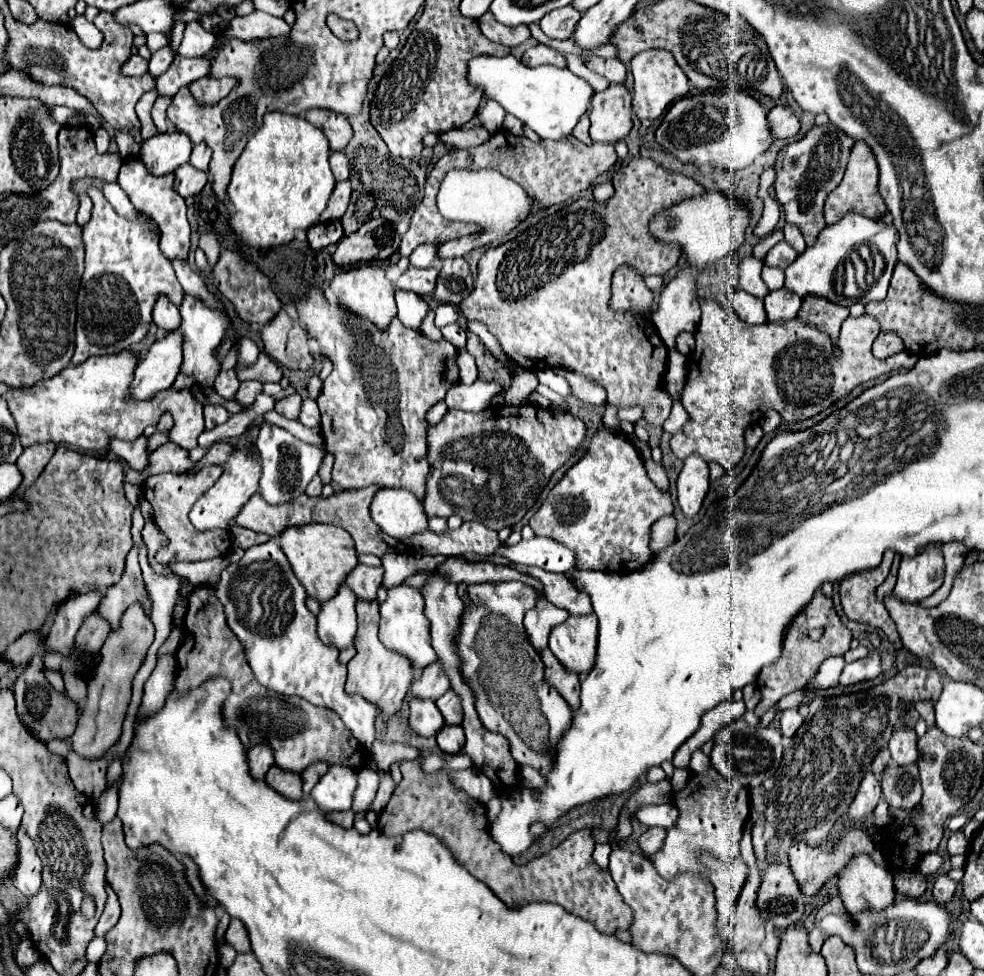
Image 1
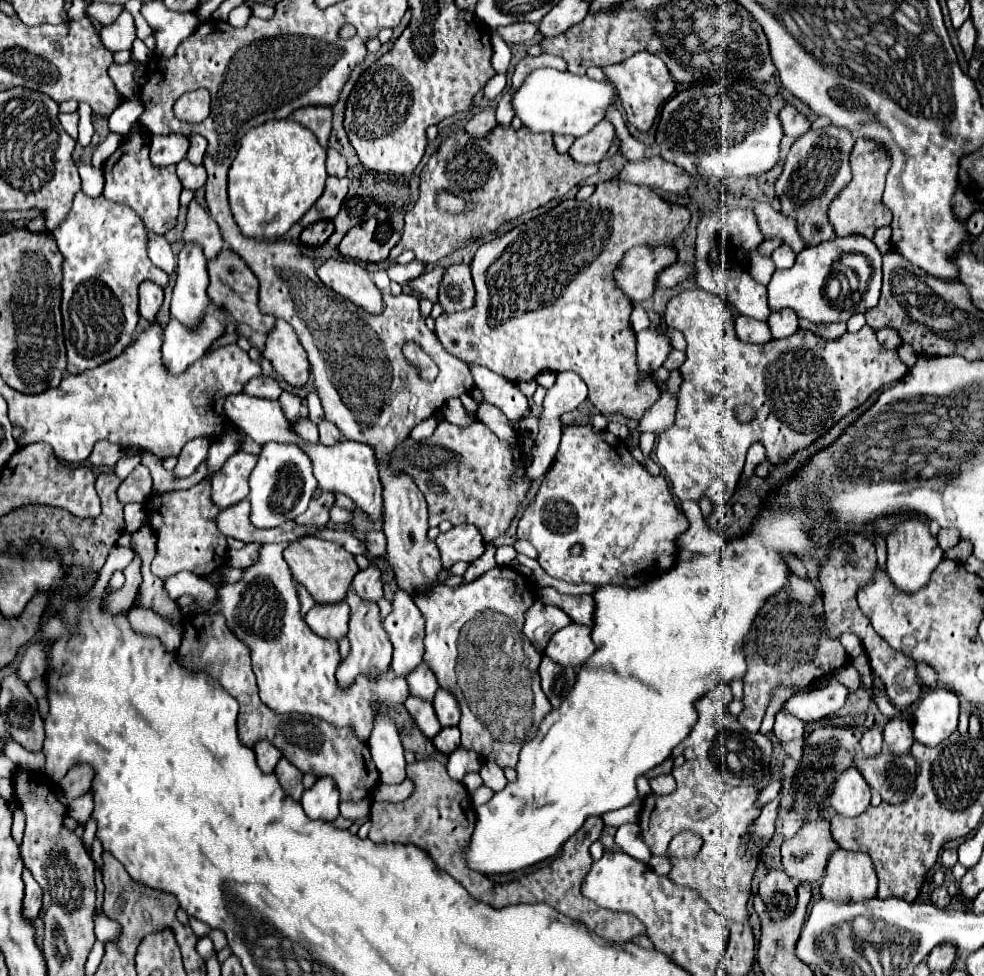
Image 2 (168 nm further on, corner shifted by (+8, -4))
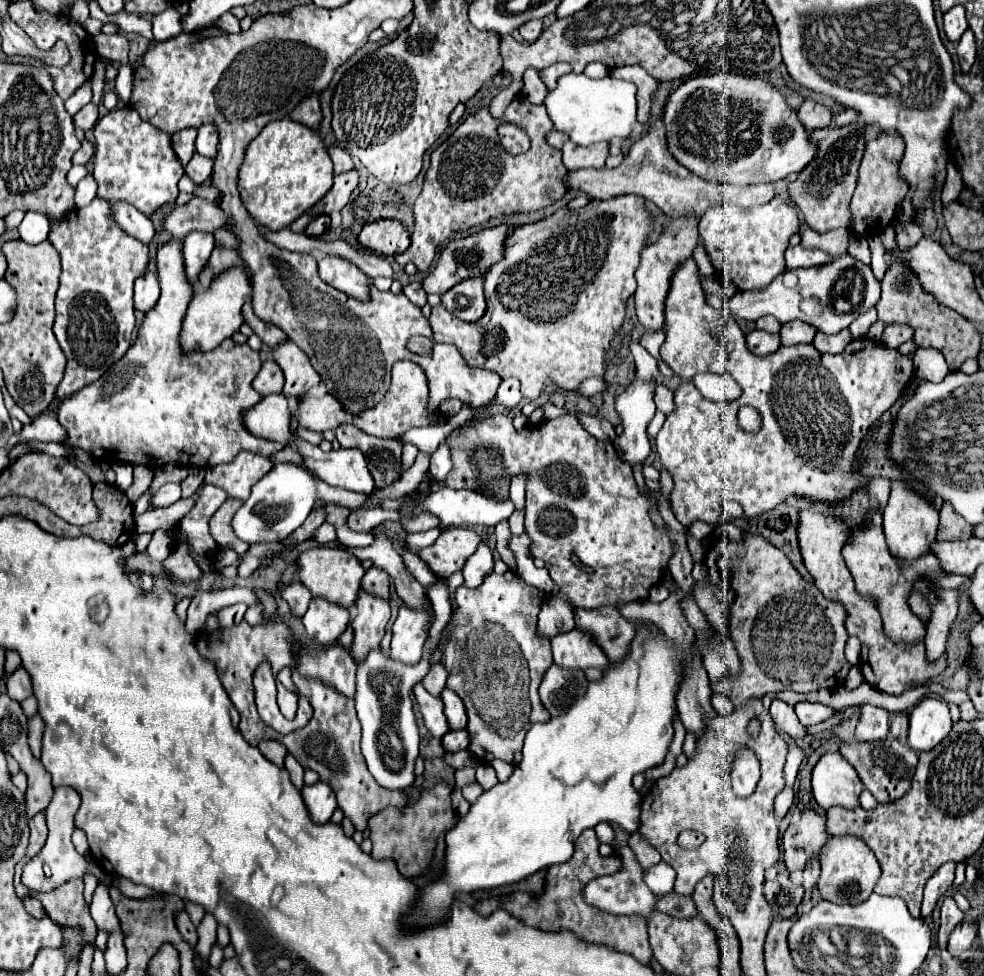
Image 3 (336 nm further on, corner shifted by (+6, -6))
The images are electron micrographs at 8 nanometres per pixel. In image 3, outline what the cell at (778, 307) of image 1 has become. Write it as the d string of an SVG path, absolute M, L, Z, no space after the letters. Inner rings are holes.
M794 321L794 323L786 323L782 325L780 331L780 339L782 345L798 345L798 343L812 343L816 335L816 329L810 327L808 323L802 321Z

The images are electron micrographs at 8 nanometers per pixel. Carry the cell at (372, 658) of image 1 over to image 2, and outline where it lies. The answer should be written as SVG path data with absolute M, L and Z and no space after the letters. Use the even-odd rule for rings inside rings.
M352 589L346 595L346 603L350 605L352 613L350 613L350 629L348 629L348 641L350 641L350 655L342 661L342 665L336 671L336 679L338 685L342 689L348 689L356 677L364 675L370 677L370 673L380 673L380 675L388 675L392 673L392 645L382 629L382 619L380 619L380 609L376 603L368 603L360 597L356 597L356 593L352 593Z

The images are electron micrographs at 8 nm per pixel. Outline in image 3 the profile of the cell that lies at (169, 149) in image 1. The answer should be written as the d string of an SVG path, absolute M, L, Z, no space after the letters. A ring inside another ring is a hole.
M188 127L188 129L182 129L178 133L172 135L172 145L174 145L174 151L178 155L178 159L188 165L188 161L192 159L194 155L194 139L196 139L196 129L194 127Z

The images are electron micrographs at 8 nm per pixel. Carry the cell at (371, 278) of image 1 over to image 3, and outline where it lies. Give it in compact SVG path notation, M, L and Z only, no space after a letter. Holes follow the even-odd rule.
M326 255L324 259L318 261L318 275L324 283L336 287L338 291L348 293L354 299L368 299L368 285L370 279L350 261L336 257L336 255Z

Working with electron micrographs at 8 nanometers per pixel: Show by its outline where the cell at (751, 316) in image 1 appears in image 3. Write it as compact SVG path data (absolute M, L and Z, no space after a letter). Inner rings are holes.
M752 331L748 337L748 347L754 355L770 355L780 347L780 335L772 335L772 333L764 333L764 331Z

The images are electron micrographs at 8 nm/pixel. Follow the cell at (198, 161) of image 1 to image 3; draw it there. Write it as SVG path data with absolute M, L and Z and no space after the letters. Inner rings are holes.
M202 125L198 129L196 137L196 151L200 155L206 155L210 159L216 157L216 147L218 147L218 129L216 125Z

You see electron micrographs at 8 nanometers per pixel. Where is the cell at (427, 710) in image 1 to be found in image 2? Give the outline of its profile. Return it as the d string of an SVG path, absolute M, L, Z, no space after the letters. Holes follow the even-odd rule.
M408 697L404 705L406 705L410 717L414 719L414 723L418 725L418 729L426 737L432 739L442 729L442 725L438 723L438 717L436 717L434 707L432 707L430 701L424 701L424 699L418 699L418 697Z

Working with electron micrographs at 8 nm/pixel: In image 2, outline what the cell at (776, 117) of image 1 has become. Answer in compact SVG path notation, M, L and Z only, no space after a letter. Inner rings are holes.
M792 105L782 107L782 111L780 111L778 117L780 117L780 123L782 123L784 135L788 139L798 139L804 131L810 129L810 121L806 121Z

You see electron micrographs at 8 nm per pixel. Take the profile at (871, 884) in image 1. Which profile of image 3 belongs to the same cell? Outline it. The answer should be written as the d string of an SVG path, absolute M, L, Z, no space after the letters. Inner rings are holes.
M856 835L830 837L820 851L820 865L822 873L816 887L820 891L820 897L832 903L848 903L848 905L864 903L880 877L880 863L874 851Z

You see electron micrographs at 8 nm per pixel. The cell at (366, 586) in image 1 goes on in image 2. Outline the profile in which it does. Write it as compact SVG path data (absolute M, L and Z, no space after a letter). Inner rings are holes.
M370 565L356 573L352 581L352 589L358 597L364 601L378 601L382 597L382 581L380 581L380 569Z

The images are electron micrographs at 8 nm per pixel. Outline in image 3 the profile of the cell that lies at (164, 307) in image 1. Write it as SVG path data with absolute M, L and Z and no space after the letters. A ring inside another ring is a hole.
M146 271L144 275L136 279L136 287L134 287L134 307L136 309L140 309L142 313L148 313L158 301L158 295L160 295L160 285L154 273Z

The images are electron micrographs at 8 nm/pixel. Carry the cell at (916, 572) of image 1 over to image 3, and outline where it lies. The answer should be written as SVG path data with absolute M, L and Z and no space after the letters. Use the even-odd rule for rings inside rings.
M892 481L892 491L888 505L884 507L884 533L892 555L898 559L916 559L918 555L930 553L930 543L936 541L938 529L938 509L932 501L924 499L904 481Z

